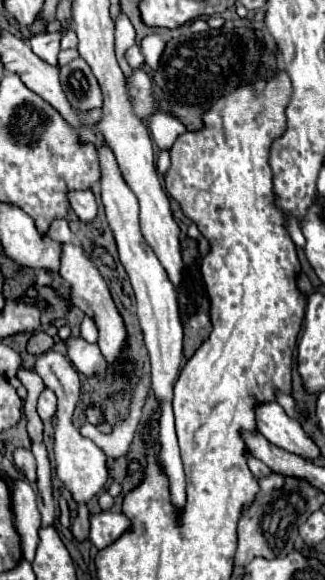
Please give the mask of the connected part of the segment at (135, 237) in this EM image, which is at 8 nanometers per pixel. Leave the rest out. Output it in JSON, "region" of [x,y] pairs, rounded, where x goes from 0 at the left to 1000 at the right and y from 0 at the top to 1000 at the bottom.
{"region":[[[317,243],[305,253],[305,288],[311,288],[311,343],[323,353],[329,381],[348,398],[360,433],[366,433],[366,450],[385,460],[415,512],[422,512],[422,547],[434,557],[434,567],[446,574],[446,595],[465,612],[465,647],[471,647],[471,674],[489,688],[495,698],[495,722],[489,722],[489,747],[495,747],[495,798],[502,812],[520,822],[526,833],[526,864],[538,874],[563,874],[569,867],[569,819],[563,819],[563,802],[551,788],[551,767],[538,753],[538,733],[532,733],[532,709],[526,709],[526,674],[532,660],[551,650],[551,629],[563,619],[563,564],[551,553],[551,536],[545,536],[545,502],[538,491],[526,488],[514,467],[489,453],[477,433],[452,422],[452,416],[434,405],[428,391],[428,350],[409,329],[391,322],[378,312],[378,302],[366,295],[366,284],[354,278],[354,267],[335,253],[329,243]]]}

